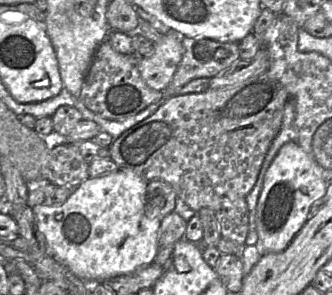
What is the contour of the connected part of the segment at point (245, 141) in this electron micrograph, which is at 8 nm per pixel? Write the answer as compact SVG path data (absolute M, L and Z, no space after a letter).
M262 73L259 76L232 86L219 89L207 89L200 93L173 96L166 99L154 114L114 139L109 146L109 158L111 158L120 168L132 170L147 182L154 179L166 181L173 187L177 196L196 212L205 207L216 211L220 208L223 199L246 197L254 187L267 151L281 129L284 108L289 99L290 97L285 87L279 81L269 77L266 73Z

